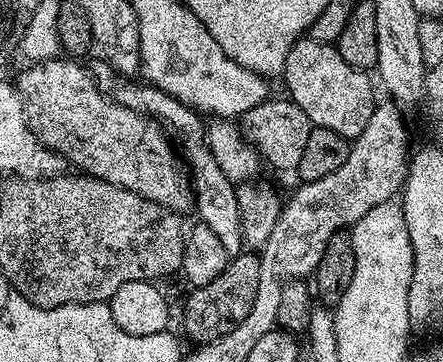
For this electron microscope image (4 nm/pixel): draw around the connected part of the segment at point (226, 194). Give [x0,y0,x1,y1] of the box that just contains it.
[160,96,245,257]

